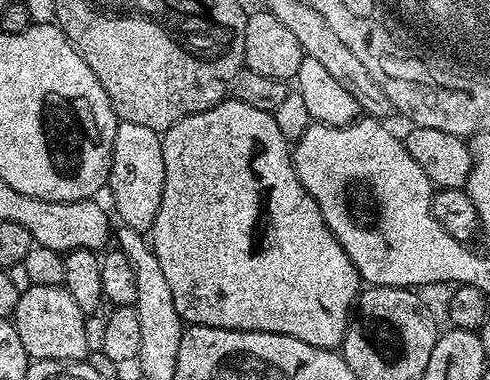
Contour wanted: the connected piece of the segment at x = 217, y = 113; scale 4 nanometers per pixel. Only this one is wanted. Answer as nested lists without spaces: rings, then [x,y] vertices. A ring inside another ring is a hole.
[[[229,97],[202,113],[182,117],[182,121],[178,121],[163,132],[160,144],[162,165],[166,165],[166,181],[162,185],[162,205],[158,205],[158,217],[154,217],[150,242],[152,251],[158,257],[158,265],[162,265],[162,273],[170,284],[170,293],[174,293],[174,309],[178,309],[185,324],[231,331],[278,333],[286,337],[294,337],[298,341],[306,341],[306,345],[314,345],[327,351],[339,348],[348,331],[354,304],[362,290],[362,280],[358,269],[350,261],[346,249],[342,249],[334,233],[330,233],[322,217],[322,209],[318,209],[314,197],[310,197],[308,190],[301,185],[298,173],[292,164],[290,141],[282,137],[282,129],[278,129],[275,114],[254,109],[254,105],[246,105],[235,97]]]

